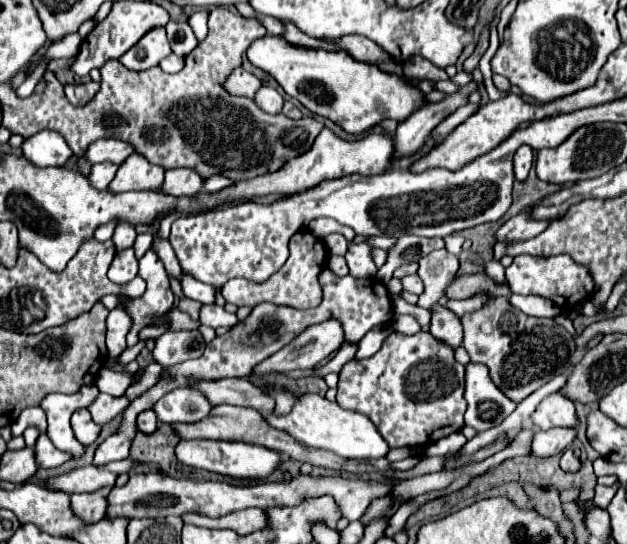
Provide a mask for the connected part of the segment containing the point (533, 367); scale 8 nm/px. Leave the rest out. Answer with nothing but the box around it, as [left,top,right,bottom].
[447,274,575,404]

